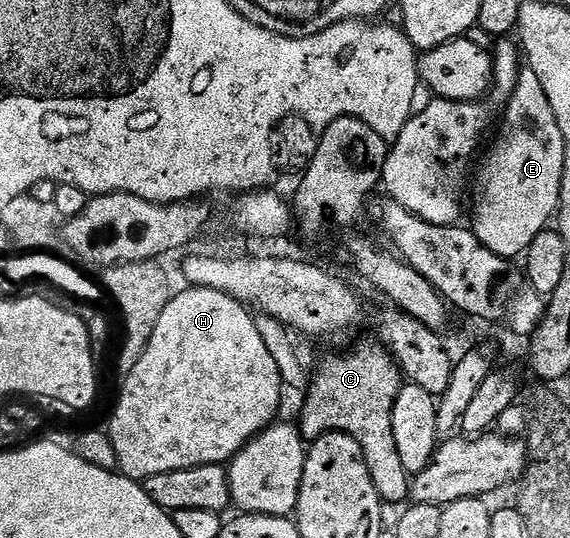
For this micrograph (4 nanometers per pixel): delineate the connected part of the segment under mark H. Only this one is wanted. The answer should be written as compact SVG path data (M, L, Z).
M184 287L181 293L179 290L168 302L166 311L162 311L162 319L158 319L158 327L154 327L154 335L150 335L150 343L146 347L146 351L138 359L134 371L127 373L123 380L124 386L120 389L120 402L117 403L116 410L112 413L112 422L106 425L107 435L114 443L114 452L118 455L119 472L132 481L141 482L146 495L150 495L150 499L154 499L154 503L158 503L158 507L168 510L171 514L186 511L187 508L198 508L200 511L214 511L223 514L224 508L232 505L228 470L224 464L231 462L232 458L256 434L273 424L277 420L276 412L280 409L282 382L278 375L278 366L274 364L274 358L266 348L266 343L262 343L262 335L258 335L255 316L241 302L235 301L233 297L222 291Z

